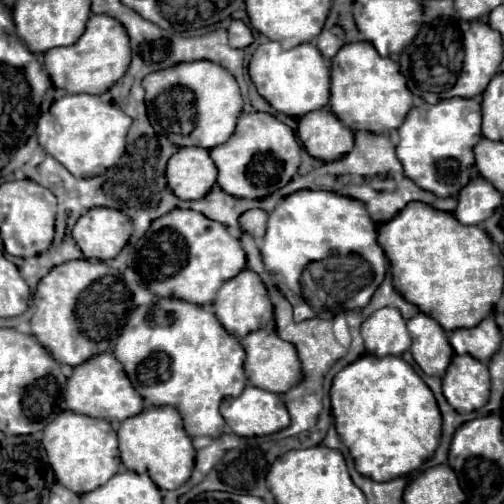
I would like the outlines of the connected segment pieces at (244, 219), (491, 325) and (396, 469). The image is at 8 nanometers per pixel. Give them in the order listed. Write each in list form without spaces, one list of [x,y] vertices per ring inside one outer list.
[[[250,209],[244,215],[240,215],[240,227],[242,227],[242,231],[260,239],[260,237],[264,237],[264,231],[266,231],[266,219],[268,219],[266,211]]]
[[[486,317],[480,325],[472,329],[452,331],[448,335],[448,341],[458,355],[472,355],[482,363],[488,363],[490,357],[500,349],[502,335],[494,317]]]
[[[362,355],[334,377],[330,399],[332,399],[332,415],[334,415],[336,431],[344,441],[344,445],[350,449],[350,455],[356,461],[356,469],[374,481],[396,479],[418,469],[426,459],[434,455],[438,447],[440,429],[442,429],[440,409],[436,405],[430,387],[402,357]]]

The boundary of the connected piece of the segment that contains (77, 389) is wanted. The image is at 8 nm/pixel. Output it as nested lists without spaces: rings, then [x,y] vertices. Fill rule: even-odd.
[[[100,353],[88,359],[88,363],[74,367],[74,373],[64,389],[64,399],[70,411],[88,417],[106,419],[110,423],[124,421],[132,415],[138,415],[144,409],[144,399],[136,393],[136,389],[132,387],[130,379],[124,373],[124,367],[120,367],[120,363],[112,353]]]

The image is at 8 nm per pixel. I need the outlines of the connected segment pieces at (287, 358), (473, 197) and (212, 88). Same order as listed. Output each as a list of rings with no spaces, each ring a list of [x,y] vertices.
[[[272,327],[252,331],[244,339],[240,339],[240,343],[246,351],[244,369],[246,369],[248,381],[254,387],[260,387],[260,389],[272,391],[272,393],[286,393],[288,389],[292,389],[294,385],[298,385],[302,381],[302,365],[300,365],[296,347],[292,347],[292,343],[280,339]]]
[[[484,177],[474,179],[460,191],[458,197],[458,209],[454,211],[454,217],[464,225],[478,225],[480,221],[486,221],[492,217],[492,211],[502,203],[502,193],[492,187]]]
[[[212,61],[180,63],[170,69],[156,71],[148,75],[142,85],[146,89],[146,107],[152,127],[178,147],[196,145],[212,149],[226,143],[244,105],[236,79]]]

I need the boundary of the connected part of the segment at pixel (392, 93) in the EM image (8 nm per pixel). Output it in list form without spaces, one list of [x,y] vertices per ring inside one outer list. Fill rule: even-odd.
[[[348,43],[332,59],[330,109],[352,131],[364,129],[386,133],[398,129],[412,109],[412,93],[400,73],[400,65],[390,57],[380,57],[372,43]]]

